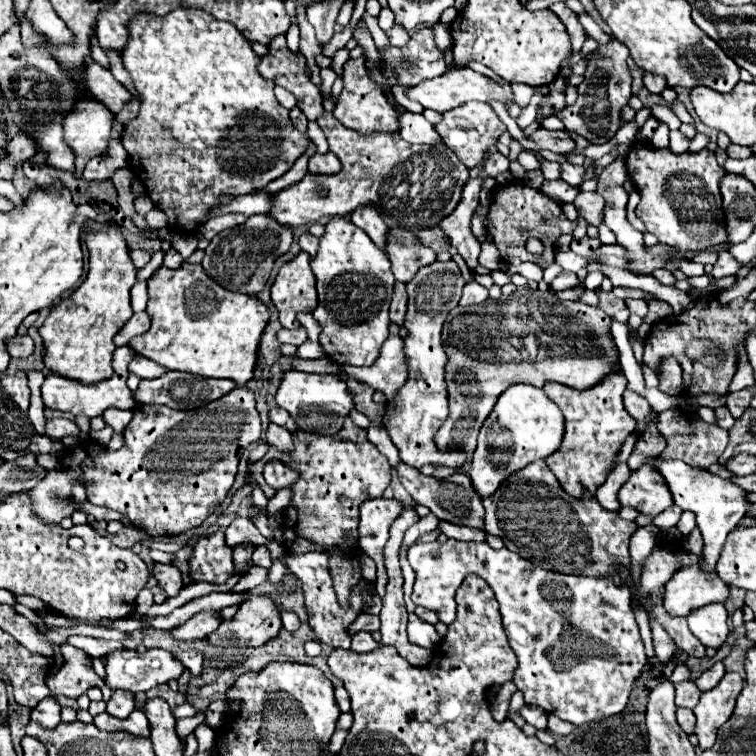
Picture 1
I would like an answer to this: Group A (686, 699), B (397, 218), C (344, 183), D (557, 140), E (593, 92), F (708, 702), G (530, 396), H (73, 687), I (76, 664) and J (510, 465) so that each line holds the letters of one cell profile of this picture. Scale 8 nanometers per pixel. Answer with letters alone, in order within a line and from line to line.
A
B C
D
E
F
G J
H I

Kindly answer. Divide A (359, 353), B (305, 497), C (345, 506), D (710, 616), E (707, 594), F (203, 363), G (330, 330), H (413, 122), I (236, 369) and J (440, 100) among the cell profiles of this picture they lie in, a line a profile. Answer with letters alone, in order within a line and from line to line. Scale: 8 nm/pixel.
A G
B C
D
E
F I
H
J

